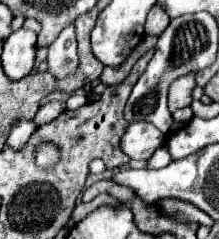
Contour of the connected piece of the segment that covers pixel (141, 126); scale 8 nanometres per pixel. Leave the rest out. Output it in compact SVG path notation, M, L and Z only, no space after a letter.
M135 122L125 130L125 136L121 138L121 150L133 160L149 160L163 142L165 134L161 134L153 124Z

